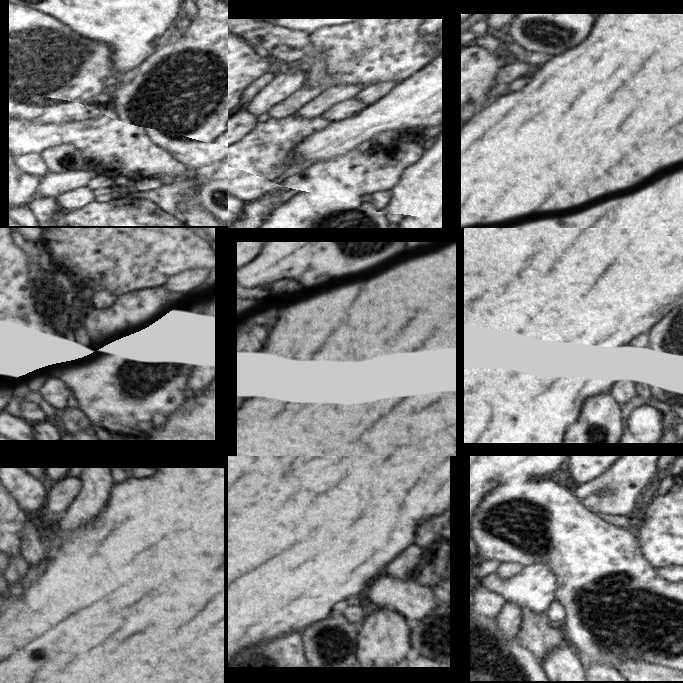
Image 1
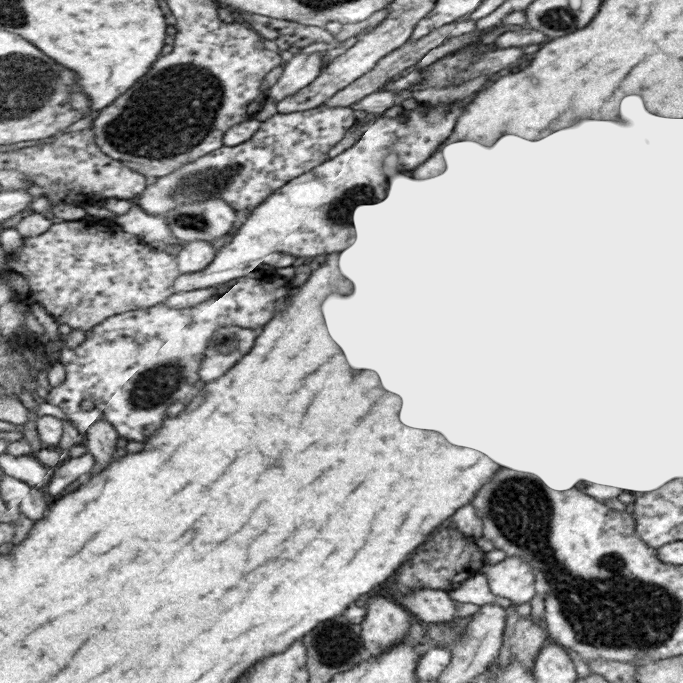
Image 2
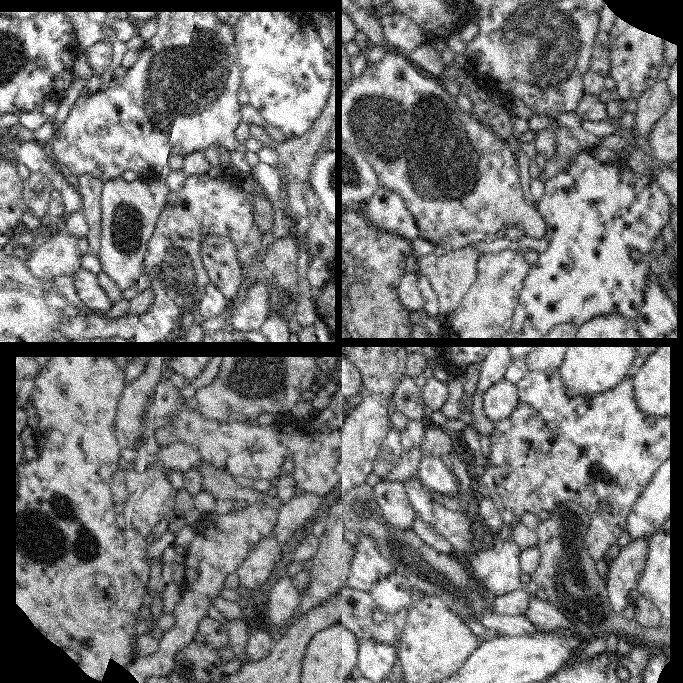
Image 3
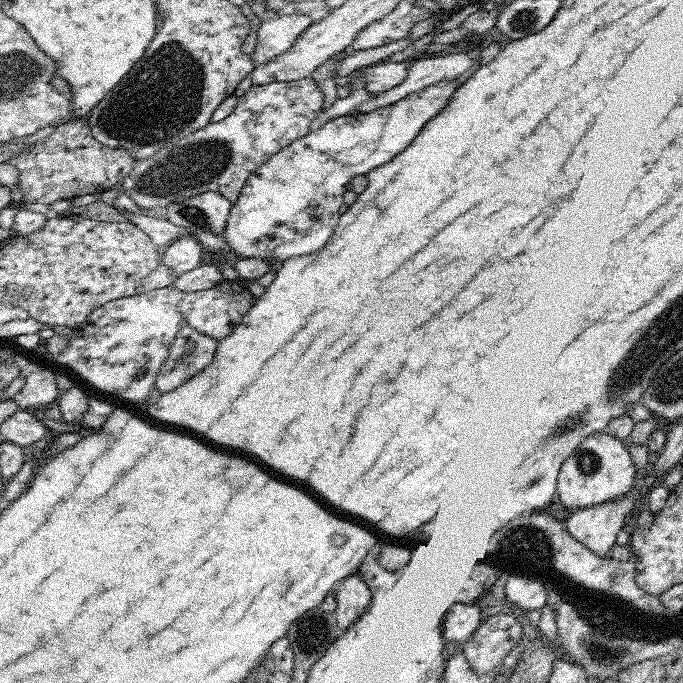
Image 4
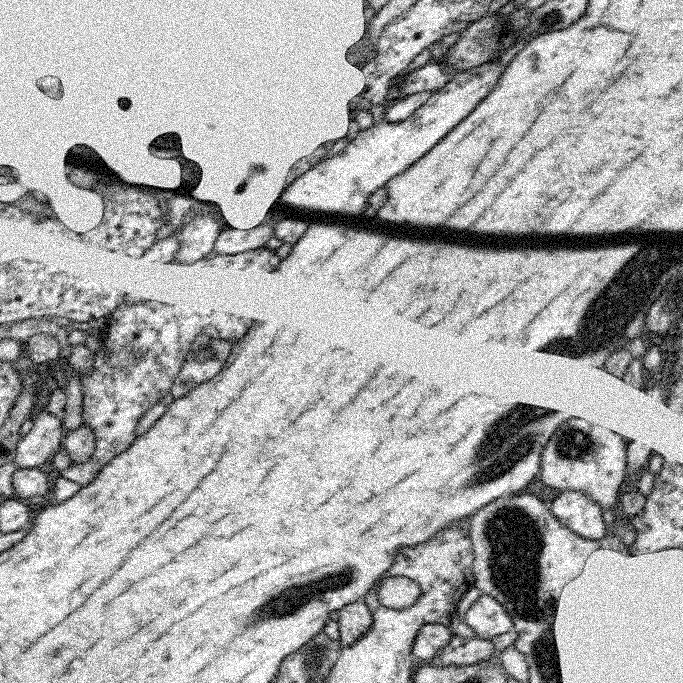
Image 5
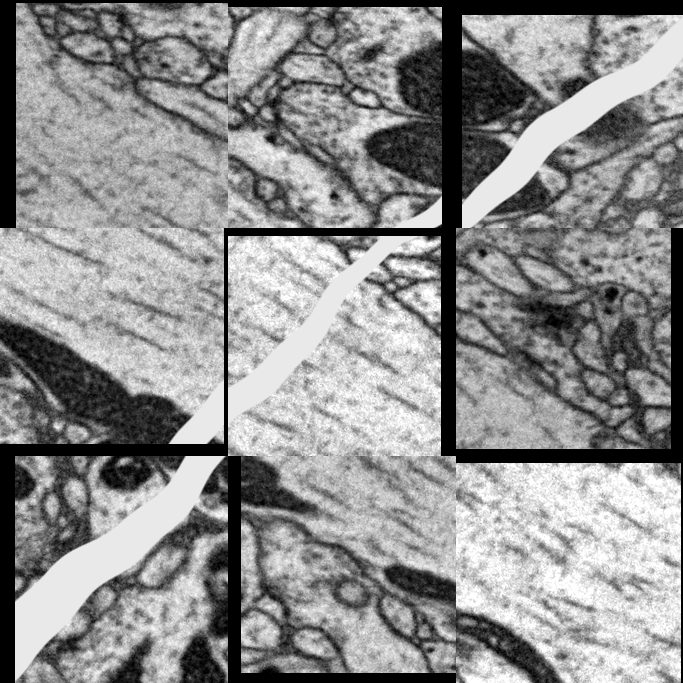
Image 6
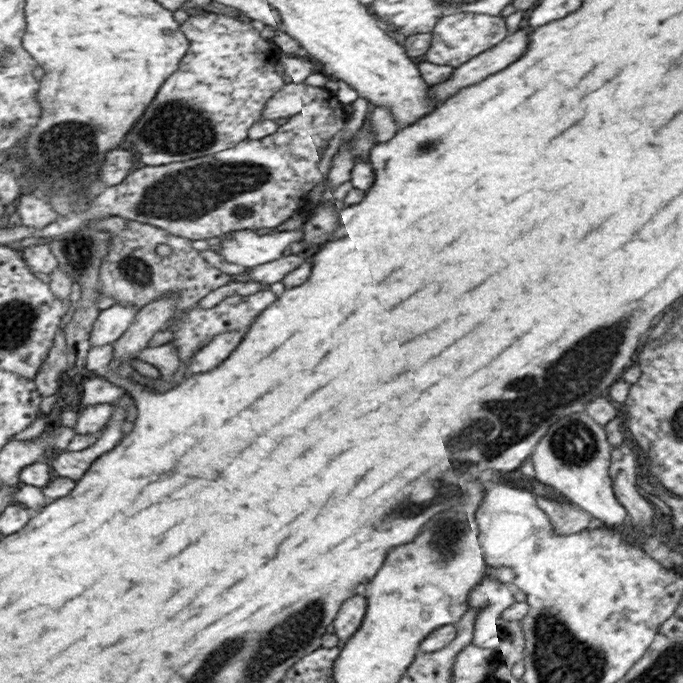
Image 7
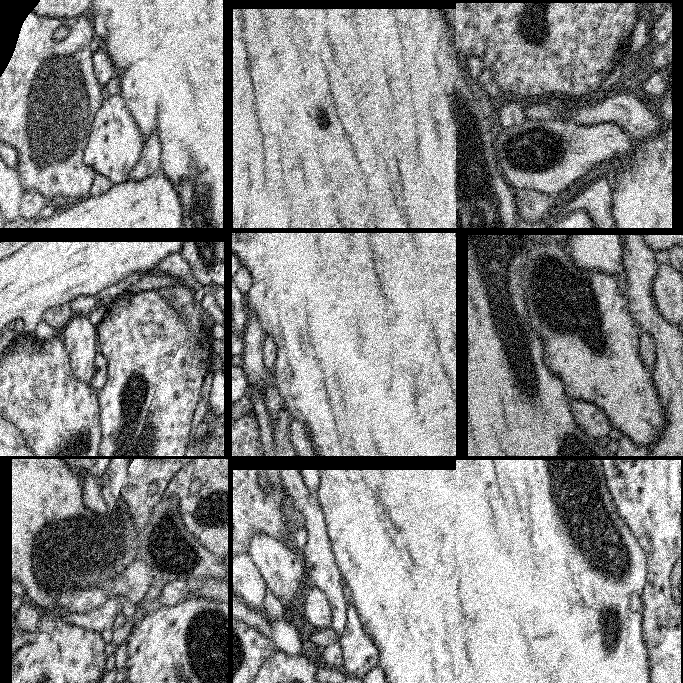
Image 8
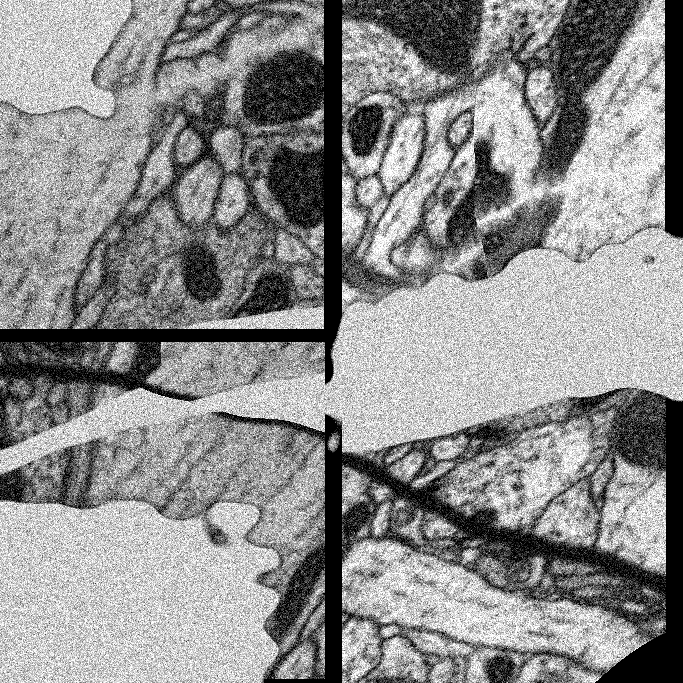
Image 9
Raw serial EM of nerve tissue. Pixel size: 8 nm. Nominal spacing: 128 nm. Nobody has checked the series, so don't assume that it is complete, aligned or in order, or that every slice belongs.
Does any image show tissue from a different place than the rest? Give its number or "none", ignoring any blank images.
3

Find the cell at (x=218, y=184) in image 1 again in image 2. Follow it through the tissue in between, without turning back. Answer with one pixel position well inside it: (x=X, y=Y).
(x=208, y=220)

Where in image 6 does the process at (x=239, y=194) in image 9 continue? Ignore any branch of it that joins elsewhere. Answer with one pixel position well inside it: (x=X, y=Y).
(x=537, y=273)

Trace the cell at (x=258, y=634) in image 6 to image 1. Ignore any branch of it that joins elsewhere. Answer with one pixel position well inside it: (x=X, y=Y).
(x=534, y=588)

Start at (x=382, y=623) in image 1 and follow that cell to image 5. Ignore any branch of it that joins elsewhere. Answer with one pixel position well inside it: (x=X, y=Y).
(x=353, y=622)

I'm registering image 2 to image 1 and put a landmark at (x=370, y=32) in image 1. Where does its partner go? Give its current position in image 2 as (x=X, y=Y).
(x=380, y=32)

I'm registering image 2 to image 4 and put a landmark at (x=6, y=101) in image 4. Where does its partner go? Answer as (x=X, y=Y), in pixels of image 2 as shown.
(x=5, y=110)

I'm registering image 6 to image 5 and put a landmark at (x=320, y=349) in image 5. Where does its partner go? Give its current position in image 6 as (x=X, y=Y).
(x=350, y=354)

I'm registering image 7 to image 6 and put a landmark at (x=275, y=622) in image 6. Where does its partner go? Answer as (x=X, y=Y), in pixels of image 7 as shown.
(x=476, y=615)

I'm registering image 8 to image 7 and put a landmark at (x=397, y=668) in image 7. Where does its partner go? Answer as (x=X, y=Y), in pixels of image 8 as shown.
(x=664, y=397)

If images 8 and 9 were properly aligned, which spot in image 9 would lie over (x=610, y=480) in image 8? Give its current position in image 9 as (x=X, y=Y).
(x=558, y=15)

